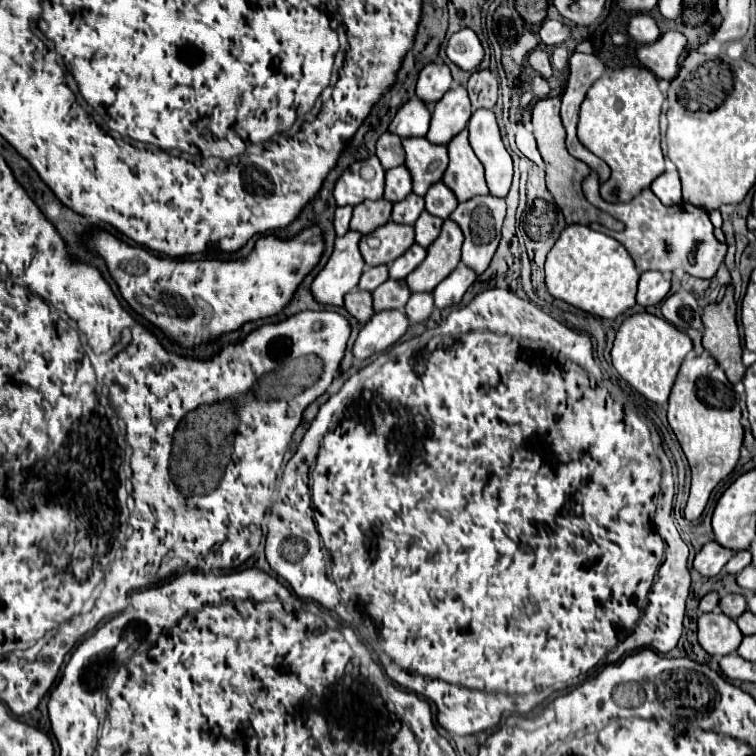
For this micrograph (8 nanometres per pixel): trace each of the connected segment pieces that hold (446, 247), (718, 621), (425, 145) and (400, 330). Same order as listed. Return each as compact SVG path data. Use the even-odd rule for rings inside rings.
M453 221L443 223L441 235L427 247L423 263L405 277L405 285L411 293L433 291L459 263L461 259L461 229Z
M713 611L697 617L697 639L711 657L723 657L737 651L743 635L733 619Z
M405 139L405 167L411 173L413 193L425 197L427 189L437 183L447 169L447 149L435 147L427 139Z
M381 311L375 313L359 331L357 341L353 343L353 359L363 361L375 353L391 347L407 331L409 319L401 311Z

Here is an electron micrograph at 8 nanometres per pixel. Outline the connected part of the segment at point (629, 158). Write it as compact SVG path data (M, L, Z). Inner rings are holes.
M645 67L607 69L587 91L579 111L577 139L611 167L609 181L601 185L601 197L605 201L631 201L665 171L659 145L659 113L663 101L657 77Z

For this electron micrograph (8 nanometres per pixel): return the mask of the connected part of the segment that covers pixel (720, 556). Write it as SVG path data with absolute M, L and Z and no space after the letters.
M711 541L711 543L703 545L703 549L695 555L693 569L699 571L703 577L715 577L725 567L725 563L731 559L731 555L733 553L729 549Z

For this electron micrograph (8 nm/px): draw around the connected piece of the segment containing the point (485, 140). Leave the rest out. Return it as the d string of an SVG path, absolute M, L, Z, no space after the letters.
M477 109L469 119L467 131L471 149L485 167L489 193L495 197L507 197L513 177L513 161L501 141L495 113Z

